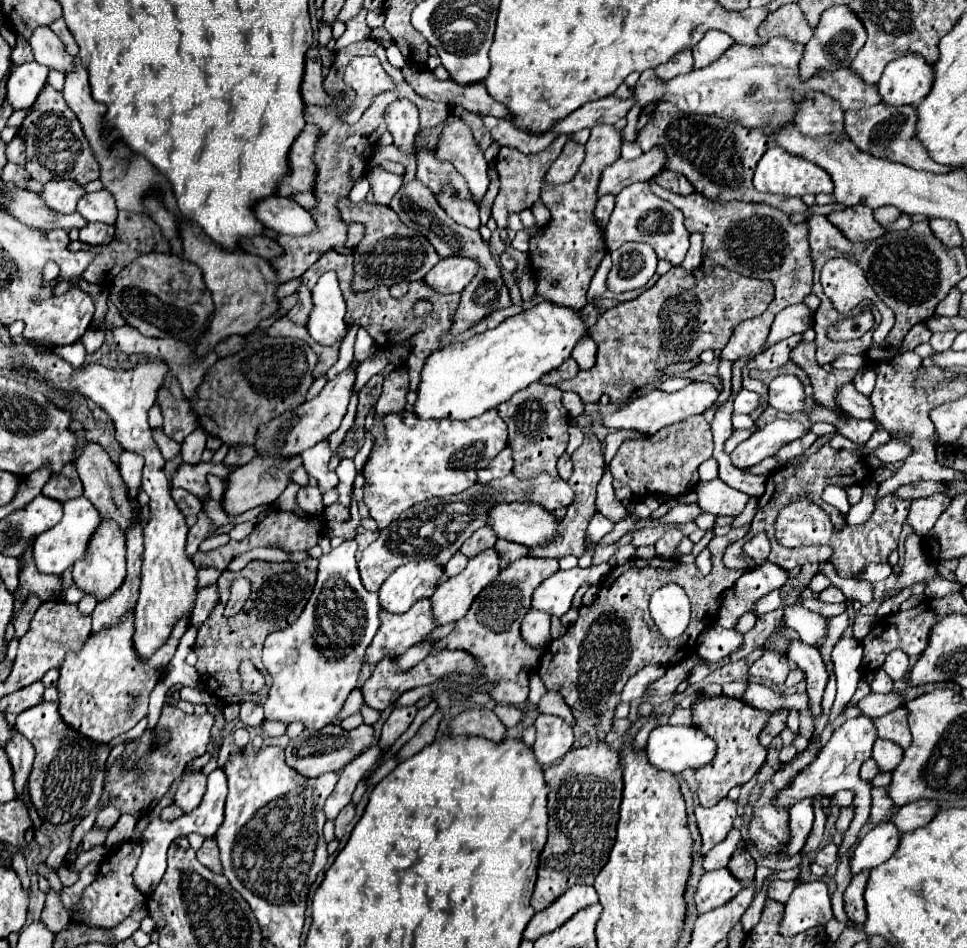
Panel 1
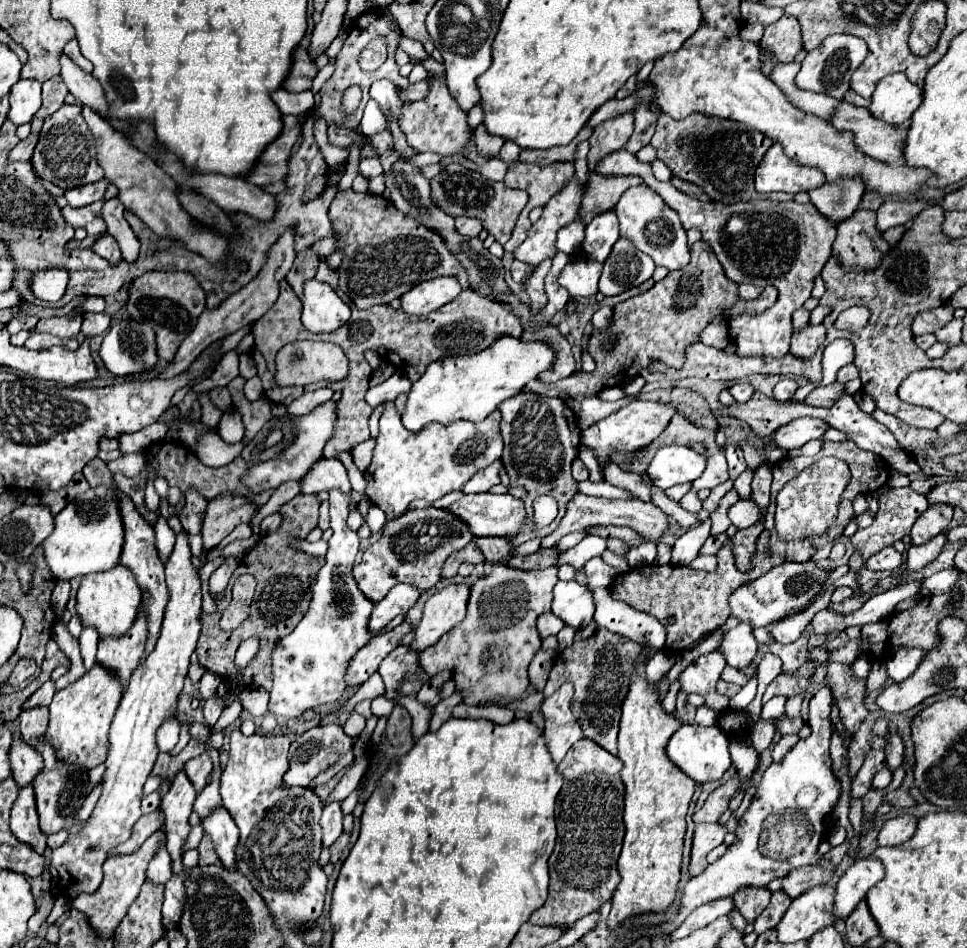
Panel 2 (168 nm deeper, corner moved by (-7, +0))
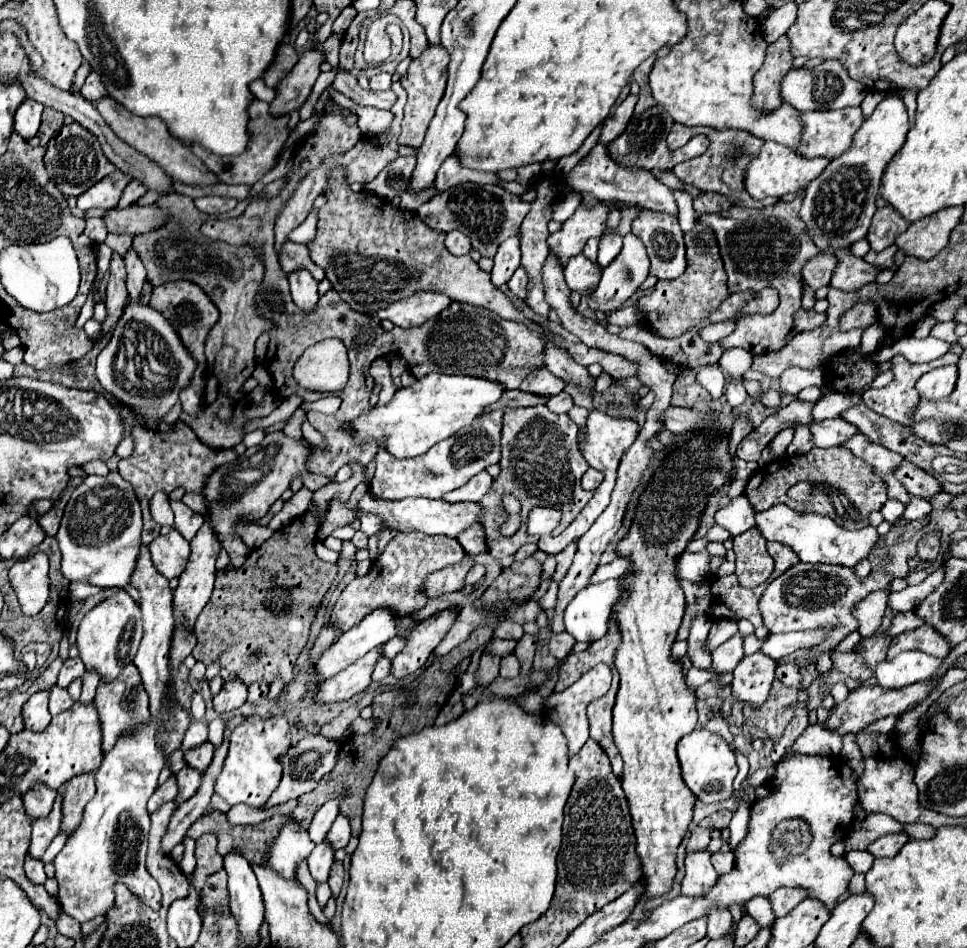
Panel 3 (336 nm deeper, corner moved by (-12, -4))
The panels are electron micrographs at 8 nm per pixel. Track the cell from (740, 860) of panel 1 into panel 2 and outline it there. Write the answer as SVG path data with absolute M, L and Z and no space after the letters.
M767 886L759 888L739 888L735 892L735 908L745 916L747 922L753 922L771 900L771 890Z

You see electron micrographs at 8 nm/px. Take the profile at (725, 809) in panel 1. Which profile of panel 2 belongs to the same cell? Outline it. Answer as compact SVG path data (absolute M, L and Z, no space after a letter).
M719 822L697 824L695 826L693 850L691 850L691 864L689 864L691 876L697 876L697 874L701 874L707 868L707 854L713 848L717 848L719 844L723 844L727 832L729 830L723 824L719 824Z

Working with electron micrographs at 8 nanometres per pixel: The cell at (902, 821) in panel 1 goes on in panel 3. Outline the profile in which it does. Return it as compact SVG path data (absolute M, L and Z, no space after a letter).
M886 834L874 840L866 850L876 858L892 858L908 842L906 834Z

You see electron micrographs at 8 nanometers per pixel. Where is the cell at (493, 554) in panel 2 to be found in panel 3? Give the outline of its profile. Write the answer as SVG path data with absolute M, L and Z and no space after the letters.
M472 524L472 526L466 528L464 532L460 532L460 534L456 536L456 540L458 540L460 546L464 548L464 552L470 554L470 556L476 556L476 554L480 554L480 552L486 552L482 524Z

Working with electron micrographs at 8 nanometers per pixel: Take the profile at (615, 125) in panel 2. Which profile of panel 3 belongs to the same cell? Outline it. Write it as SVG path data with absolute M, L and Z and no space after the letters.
M628 94L626 100L622 104L618 104L618 108L614 110L614 114L610 118L604 120L604 126L602 126L602 132L600 132L600 142L604 146L608 146L608 142L612 142L620 132L624 132L632 112L634 112L634 104L636 104L636 96L634 94Z

